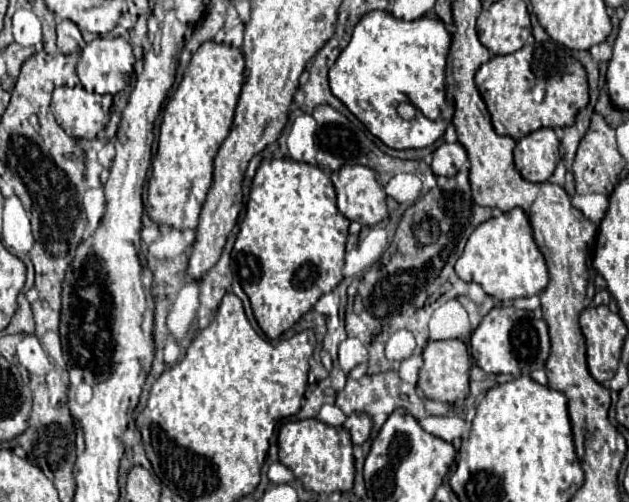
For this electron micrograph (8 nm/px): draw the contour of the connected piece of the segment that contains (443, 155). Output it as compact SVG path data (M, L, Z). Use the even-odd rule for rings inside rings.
M443 143L433 153L431 169L435 175L453 177L457 175L457 171L463 167L465 161L467 161L467 151L463 149L461 143Z

